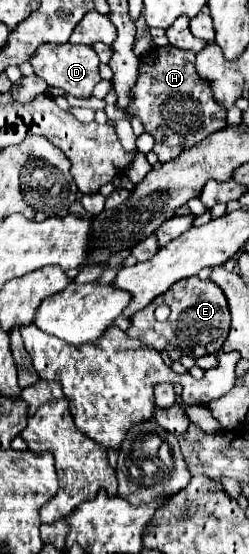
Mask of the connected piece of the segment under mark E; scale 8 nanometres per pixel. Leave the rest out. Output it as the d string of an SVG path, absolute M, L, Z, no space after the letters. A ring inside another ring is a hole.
M198 276L186 278L176 282L172 290L166 290L162 298L156 298L146 310L140 310L130 318L130 328L126 330L128 336L142 340L144 344L156 348L158 352L168 352L172 360L180 360L182 356L202 358L206 354L214 354L222 348L230 328L230 310L226 296L212 280L200 280ZM166 304L172 312L166 322L156 322L154 310L156 306Z

